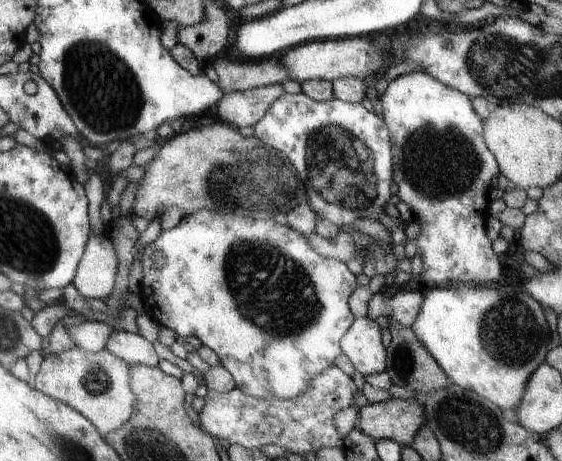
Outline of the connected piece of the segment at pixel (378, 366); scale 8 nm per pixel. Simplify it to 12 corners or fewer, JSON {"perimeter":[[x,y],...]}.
{"perimeter":[[354,318],[340,353],[363,377],[385,371],[379,326]]}

